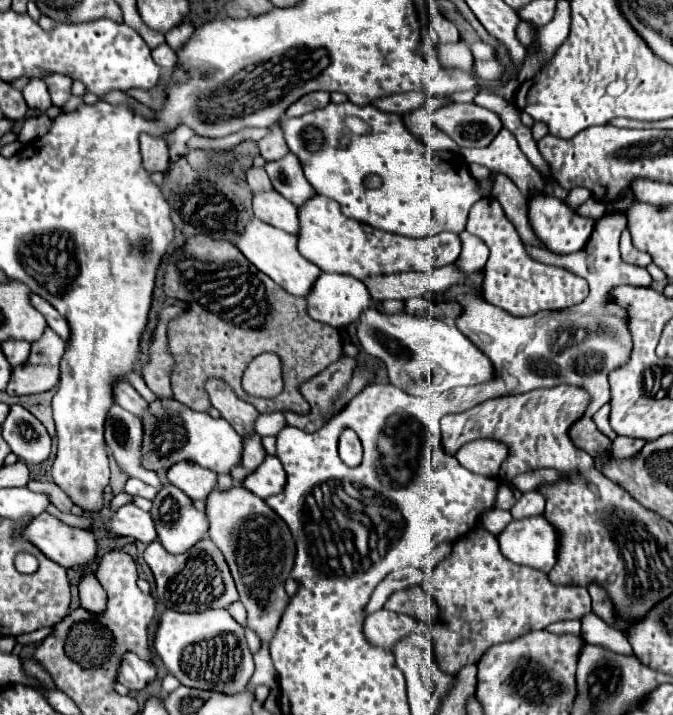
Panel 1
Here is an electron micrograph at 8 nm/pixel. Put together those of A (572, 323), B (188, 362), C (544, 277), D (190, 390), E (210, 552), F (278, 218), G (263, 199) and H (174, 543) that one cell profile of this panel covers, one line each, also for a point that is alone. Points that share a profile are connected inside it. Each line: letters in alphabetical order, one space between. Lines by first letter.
A
B D
C
E
F G
H

